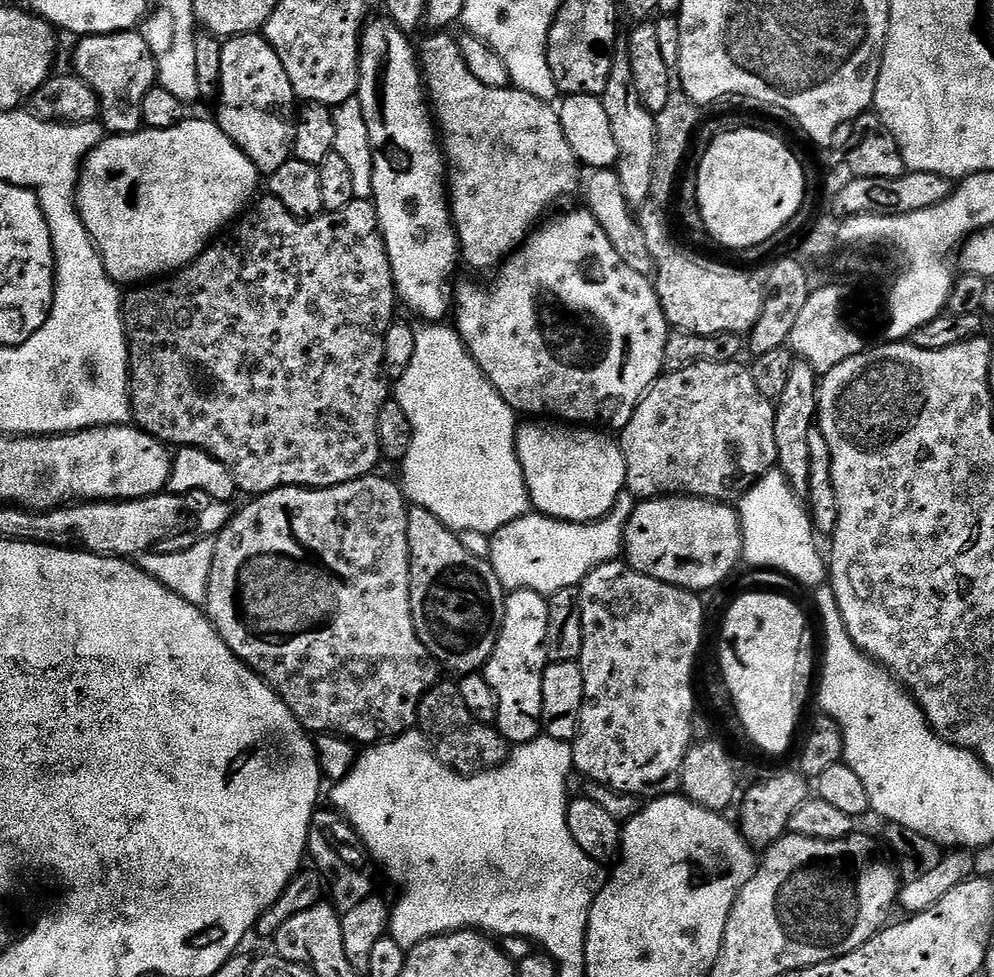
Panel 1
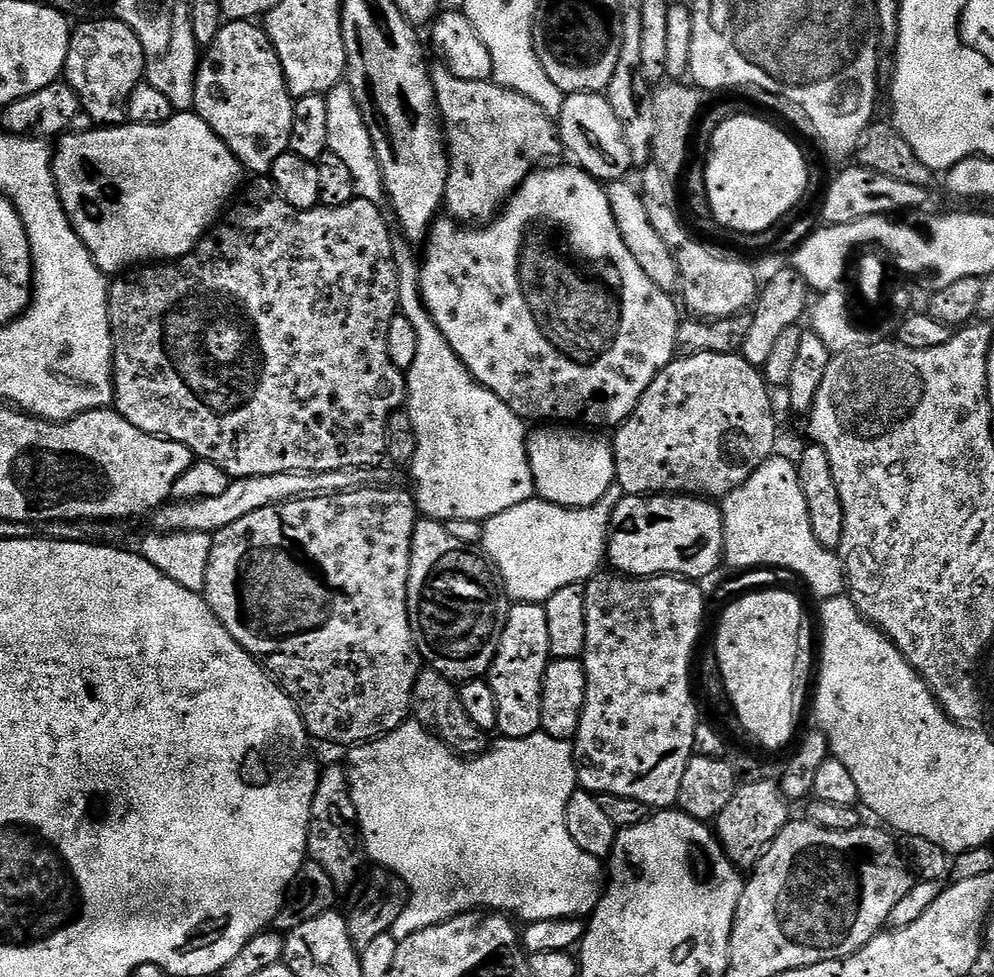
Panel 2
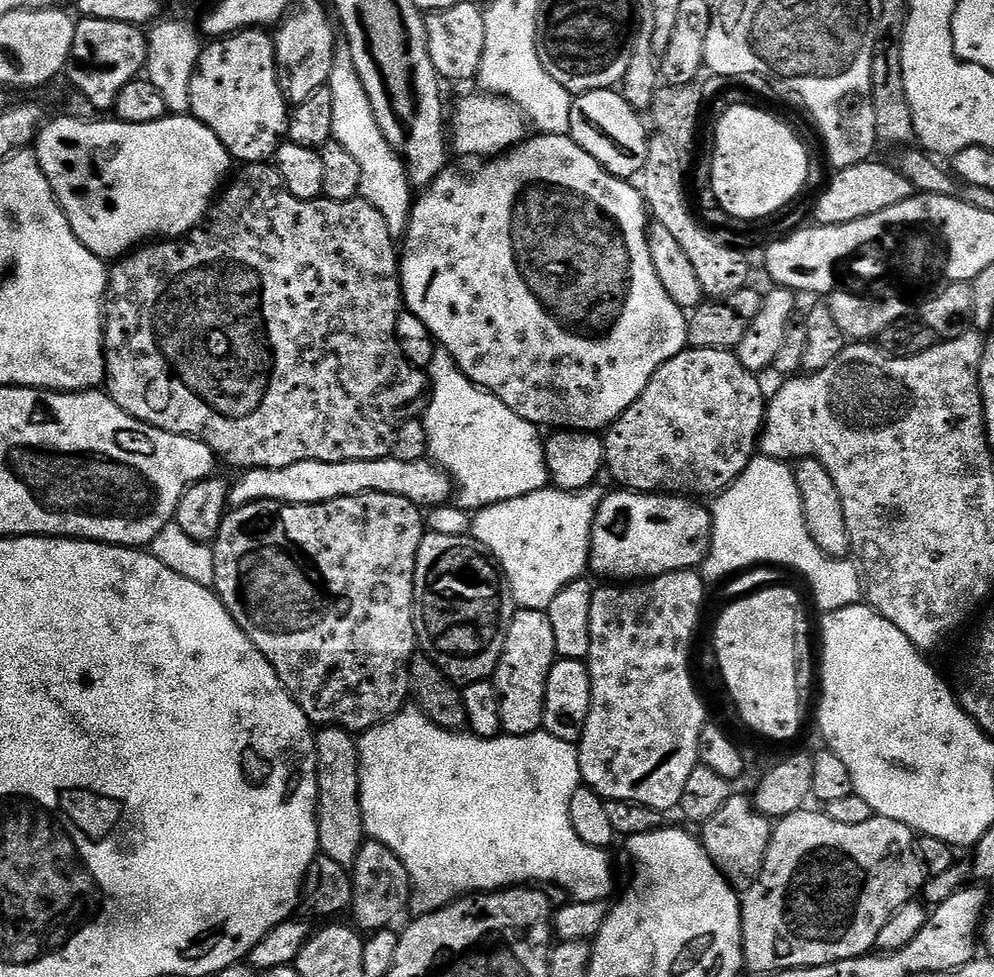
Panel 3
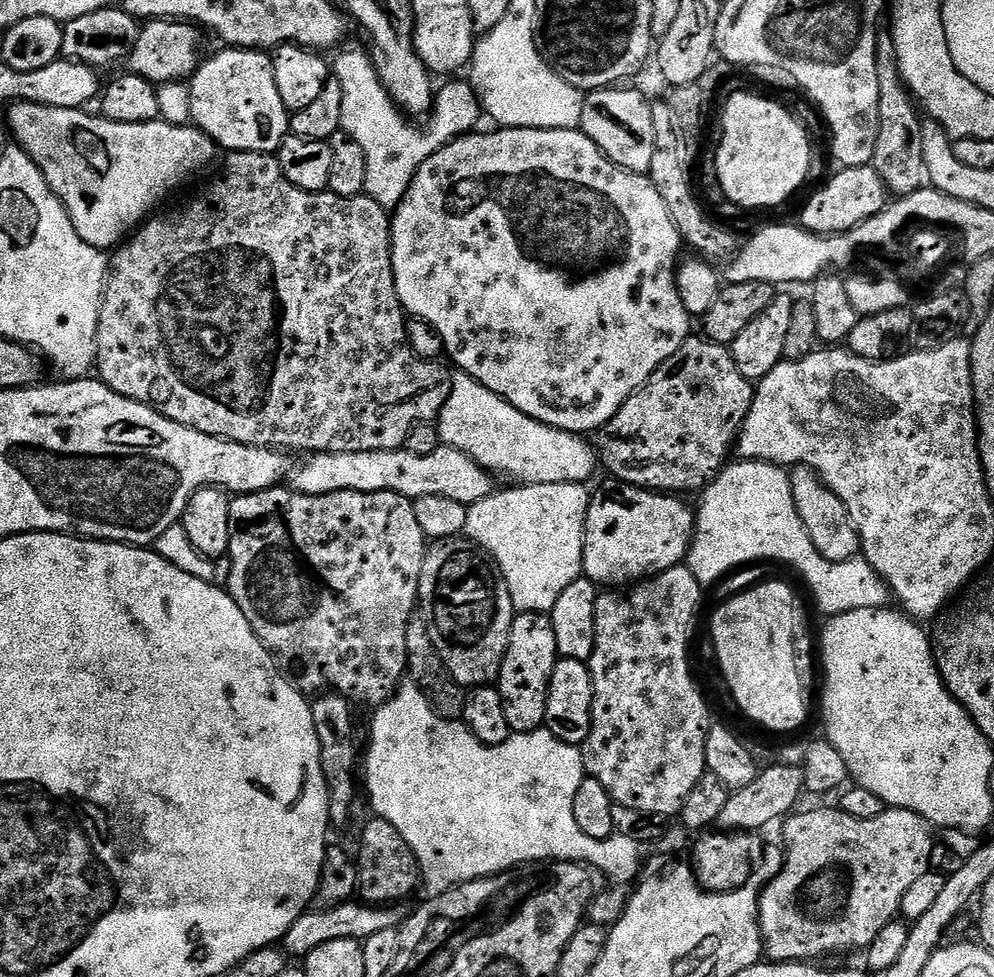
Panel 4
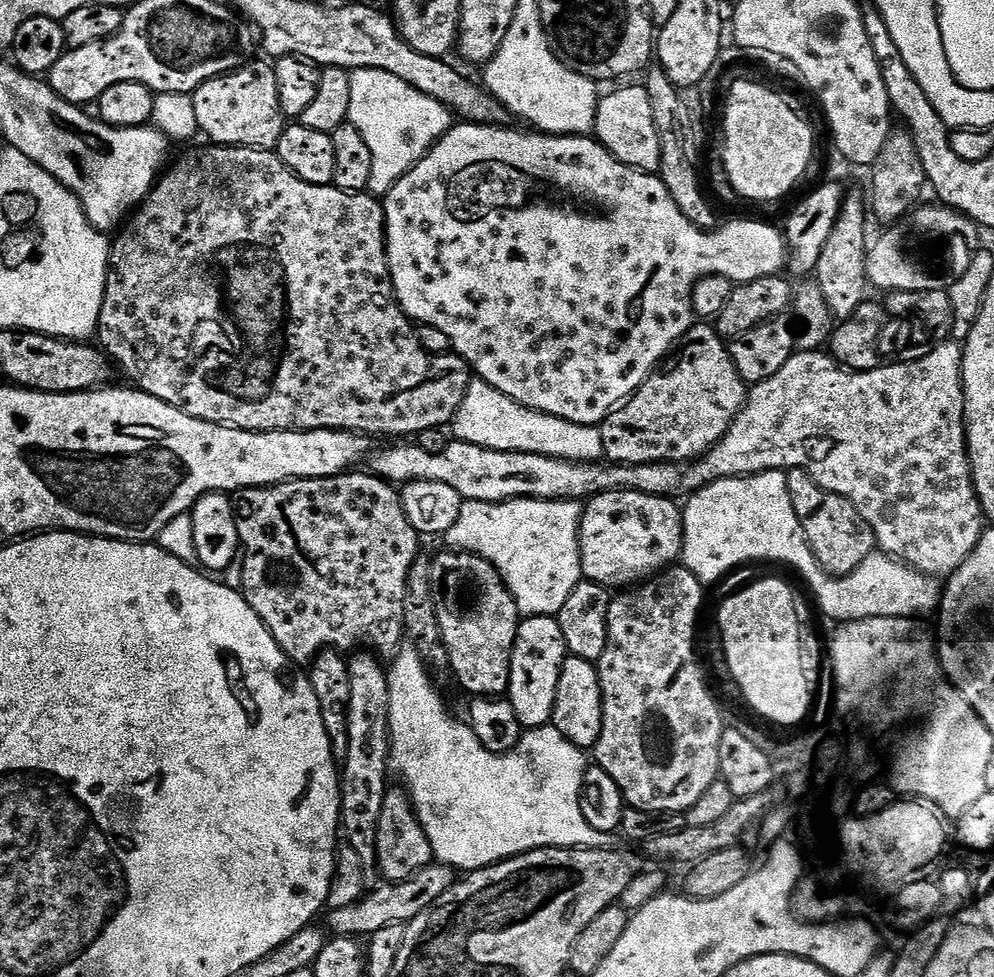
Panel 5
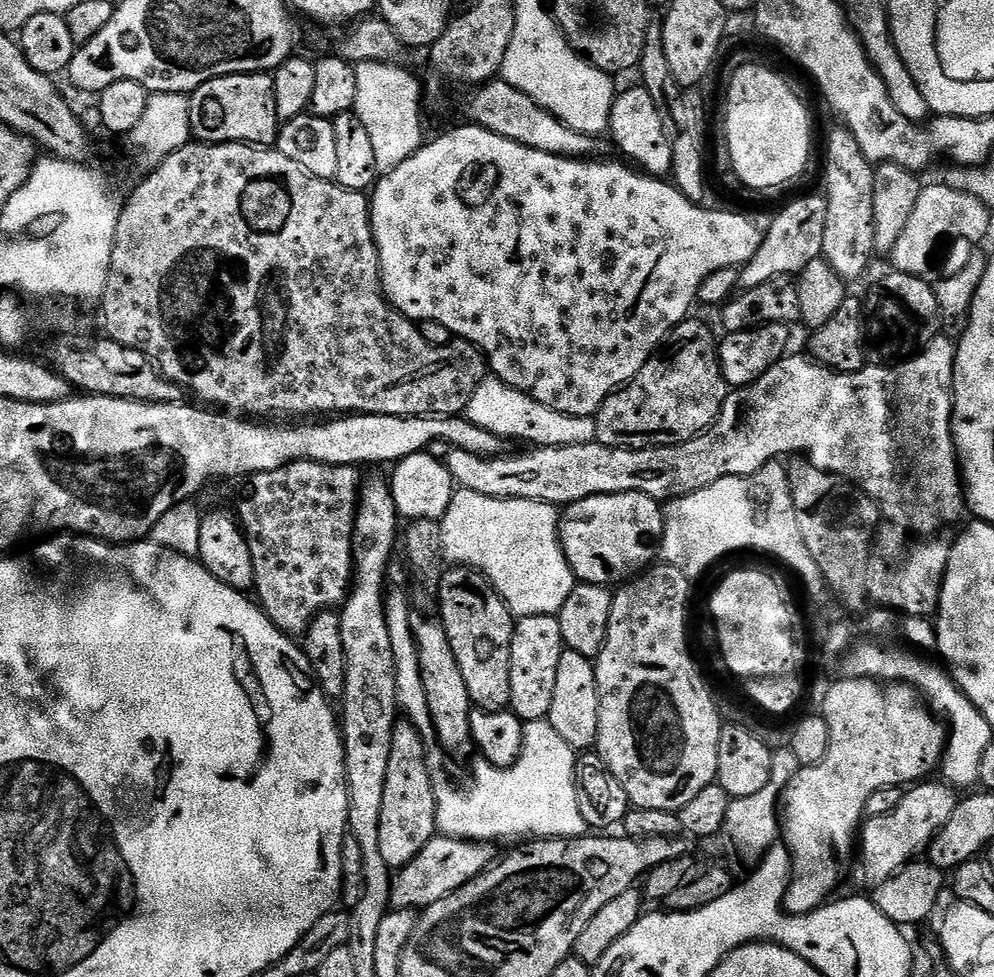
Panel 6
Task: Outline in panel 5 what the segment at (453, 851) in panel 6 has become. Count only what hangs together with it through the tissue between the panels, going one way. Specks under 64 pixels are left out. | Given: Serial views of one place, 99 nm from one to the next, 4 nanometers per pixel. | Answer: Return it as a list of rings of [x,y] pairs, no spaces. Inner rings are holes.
[[[433,862],[419,868],[409,880],[389,883],[388,888],[376,888],[369,896],[364,896],[361,900],[353,899],[351,902],[343,904],[341,908],[331,909],[327,913],[327,931],[333,937],[351,936],[353,938],[367,938],[372,936],[382,926],[394,926],[402,924],[407,926],[418,914],[425,912],[431,904],[438,902],[442,894],[454,883],[453,869],[447,864]]]

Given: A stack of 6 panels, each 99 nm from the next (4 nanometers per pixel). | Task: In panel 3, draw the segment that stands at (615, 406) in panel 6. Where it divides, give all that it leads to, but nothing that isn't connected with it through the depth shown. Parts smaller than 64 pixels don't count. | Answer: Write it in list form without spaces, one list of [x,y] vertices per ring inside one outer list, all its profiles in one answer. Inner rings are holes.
[[[688,348],[678,353],[654,373],[646,390],[603,433],[606,472],[624,490],[685,498],[719,496],[757,455],[766,411],[766,392],[764,396],[760,380],[757,373],[742,366],[735,351]]]

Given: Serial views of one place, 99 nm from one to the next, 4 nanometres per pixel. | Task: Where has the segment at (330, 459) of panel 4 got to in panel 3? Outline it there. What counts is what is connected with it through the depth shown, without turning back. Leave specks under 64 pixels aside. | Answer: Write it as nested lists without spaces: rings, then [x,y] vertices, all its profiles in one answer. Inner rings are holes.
[[[391,456],[381,460],[347,460],[346,462],[294,462],[294,466],[281,468],[250,468],[239,473],[235,481],[231,481],[228,489],[228,502],[232,508],[241,508],[259,500],[277,500],[280,504],[317,504],[330,502],[343,496],[361,496],[367,492],[382,494],[398,494],[398,498],[406,498],[420,505],[421,509],[431,510],[447,504],[453,499],[454,485],[451,476],[435,462],[419,460],[418,462],[398,462]]]

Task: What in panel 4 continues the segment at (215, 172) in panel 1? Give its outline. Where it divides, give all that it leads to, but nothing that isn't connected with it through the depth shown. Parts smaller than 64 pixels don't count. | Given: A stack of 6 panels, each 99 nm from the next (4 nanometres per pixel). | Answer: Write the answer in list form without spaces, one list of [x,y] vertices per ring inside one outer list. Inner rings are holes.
[[[17,102],[7,109],[6,115],[8,115],[8,124],[12,127],[10,132],[14,137],[15,143],[23,148],[28,157],[36,163],[38,170],[42,170],[50,190],[64,204],[64,209],[68,211],[70,222],[74,222],[74,230],[78,230],[82,242],[86,242],[90,246],[101,250],[115,249],[125,237],[135,232],[144,223],[146,218],[153,215],[154,209],[152,207],[163,196],[168,196],[175,188],[182,187],[195,172],[202,171],[215,158],[216,152],[218,153],[218,145],[206,133],[201,132],[199,128],[182,124],[170,124],[163,118],[151,120],[145,124],[123,124],[122,122],[106,120],[103,116],[98,118],[87,117],[84,111],[79,108],[55,108],[54,106],[42,106],[34,102]]]

